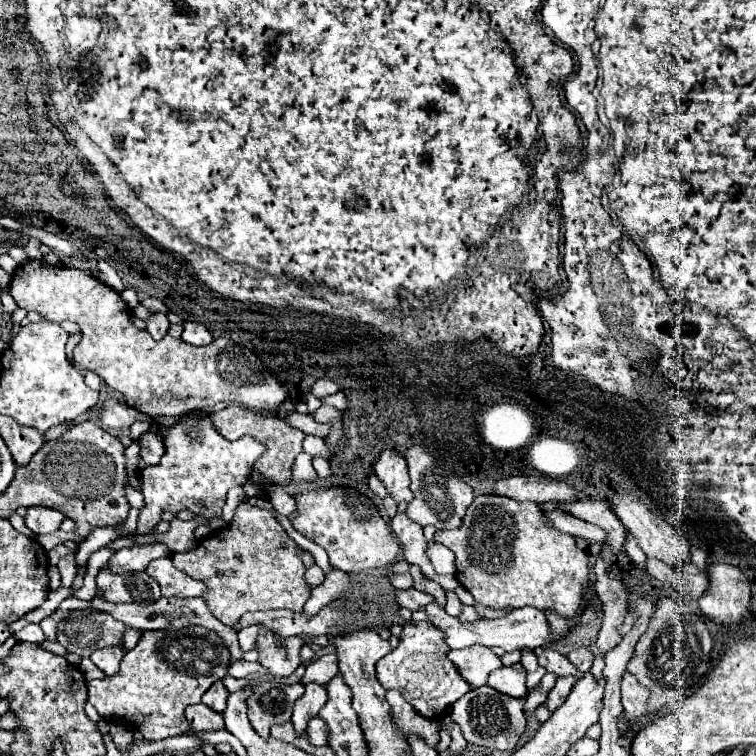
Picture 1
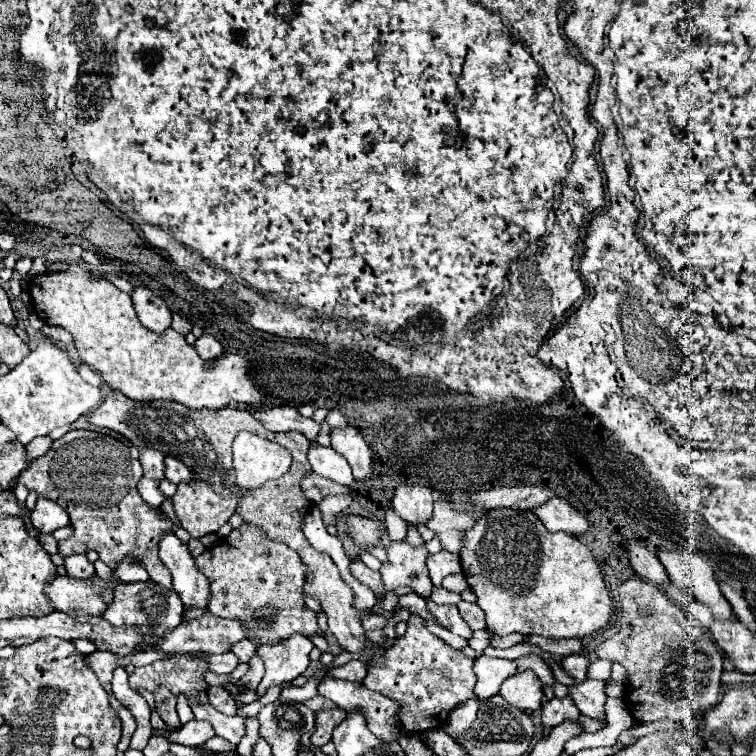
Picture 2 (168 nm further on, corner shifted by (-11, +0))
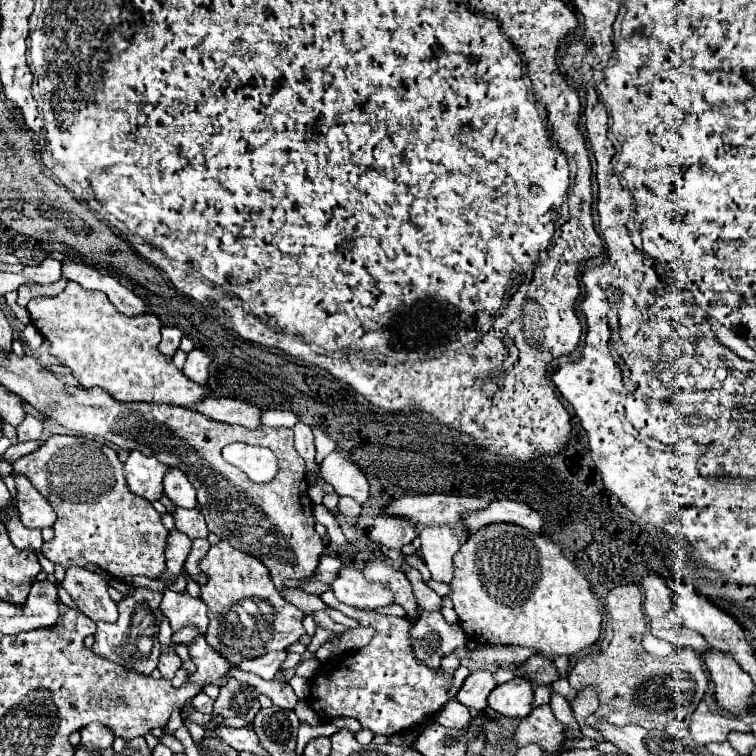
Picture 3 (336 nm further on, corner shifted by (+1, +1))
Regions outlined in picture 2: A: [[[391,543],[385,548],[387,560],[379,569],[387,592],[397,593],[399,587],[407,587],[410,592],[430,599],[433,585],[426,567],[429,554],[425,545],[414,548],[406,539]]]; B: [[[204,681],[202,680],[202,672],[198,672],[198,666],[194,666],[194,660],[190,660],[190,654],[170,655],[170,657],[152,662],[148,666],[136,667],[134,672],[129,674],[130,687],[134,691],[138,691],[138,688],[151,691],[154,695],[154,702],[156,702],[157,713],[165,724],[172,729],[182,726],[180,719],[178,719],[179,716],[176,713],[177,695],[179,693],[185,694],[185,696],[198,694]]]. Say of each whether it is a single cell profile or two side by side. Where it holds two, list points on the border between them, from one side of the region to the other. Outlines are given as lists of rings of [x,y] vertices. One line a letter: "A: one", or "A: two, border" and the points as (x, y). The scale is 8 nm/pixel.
A: one
B: two, border (151, 691), (159, 684), (164, 684), (176, 695)

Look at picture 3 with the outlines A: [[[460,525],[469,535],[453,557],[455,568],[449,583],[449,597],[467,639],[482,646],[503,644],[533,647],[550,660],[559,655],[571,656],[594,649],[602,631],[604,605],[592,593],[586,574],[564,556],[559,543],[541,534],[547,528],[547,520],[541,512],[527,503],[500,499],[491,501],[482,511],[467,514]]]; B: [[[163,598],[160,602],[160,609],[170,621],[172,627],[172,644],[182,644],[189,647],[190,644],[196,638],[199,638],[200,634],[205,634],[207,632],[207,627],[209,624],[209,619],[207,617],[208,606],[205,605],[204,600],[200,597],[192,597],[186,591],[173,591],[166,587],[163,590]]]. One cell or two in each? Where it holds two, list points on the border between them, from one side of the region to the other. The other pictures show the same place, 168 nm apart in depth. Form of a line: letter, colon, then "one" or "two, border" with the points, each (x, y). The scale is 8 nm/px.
A: two, border (469, 534), (488, 523), (501, 521), (514, 522), (519, 526), (540, 534)
B: two, border (173, 631), (186, 624), (193, 623), (200, 633)

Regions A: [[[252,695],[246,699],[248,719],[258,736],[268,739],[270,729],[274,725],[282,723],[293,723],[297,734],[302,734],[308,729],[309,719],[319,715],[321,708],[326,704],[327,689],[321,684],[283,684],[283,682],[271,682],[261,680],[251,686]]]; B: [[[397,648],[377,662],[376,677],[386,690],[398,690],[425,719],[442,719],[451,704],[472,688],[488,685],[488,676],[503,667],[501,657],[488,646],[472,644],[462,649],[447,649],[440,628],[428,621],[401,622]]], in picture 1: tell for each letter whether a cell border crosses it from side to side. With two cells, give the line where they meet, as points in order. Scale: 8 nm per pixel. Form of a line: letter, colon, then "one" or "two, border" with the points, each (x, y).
A: two, border (304, 685), (302, 694), (292, 704), (290, 722)
B: two, border (445, 649), (444, 652), (448, 659), (471, 688)

